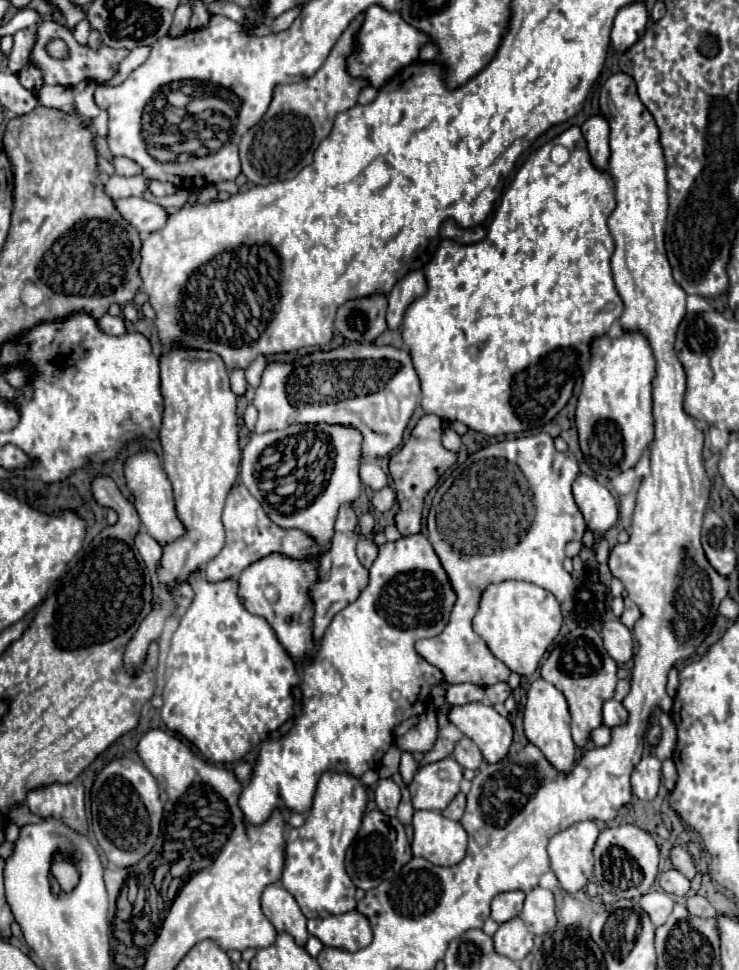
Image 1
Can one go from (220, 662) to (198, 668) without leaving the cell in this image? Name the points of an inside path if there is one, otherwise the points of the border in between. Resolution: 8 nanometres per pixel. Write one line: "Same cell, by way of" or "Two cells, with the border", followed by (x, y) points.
Same cell, by way of (209, 665)

